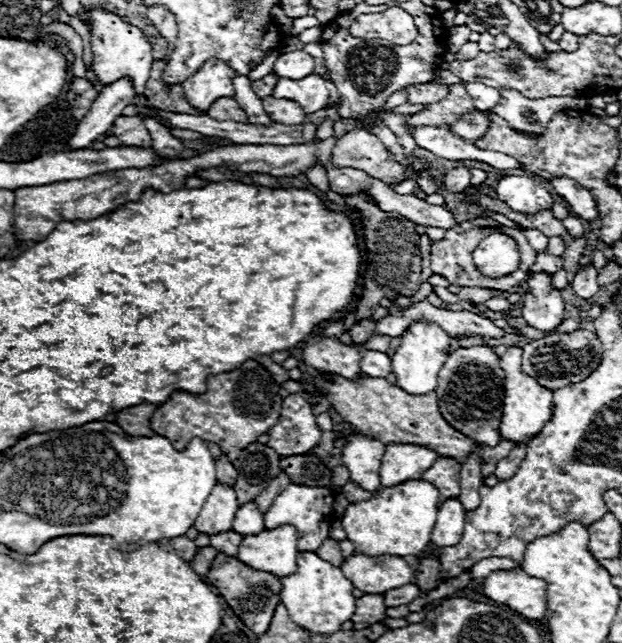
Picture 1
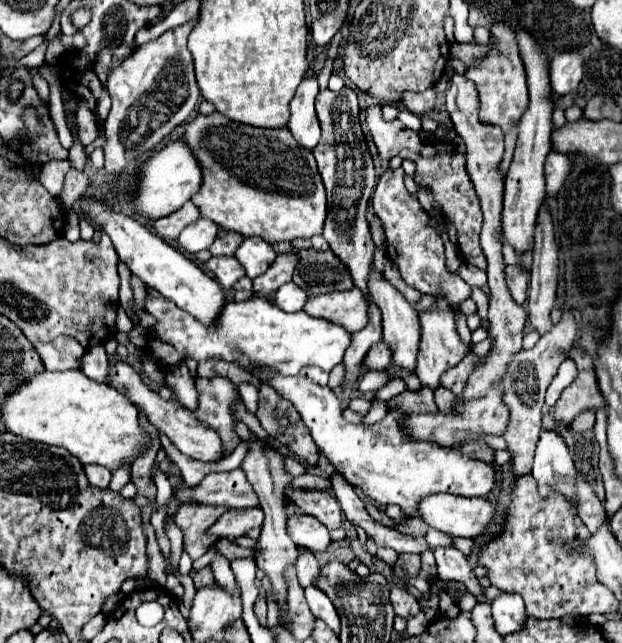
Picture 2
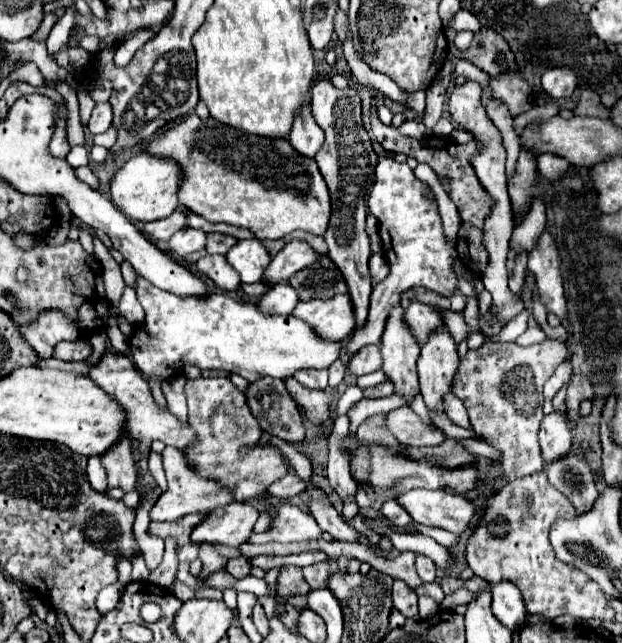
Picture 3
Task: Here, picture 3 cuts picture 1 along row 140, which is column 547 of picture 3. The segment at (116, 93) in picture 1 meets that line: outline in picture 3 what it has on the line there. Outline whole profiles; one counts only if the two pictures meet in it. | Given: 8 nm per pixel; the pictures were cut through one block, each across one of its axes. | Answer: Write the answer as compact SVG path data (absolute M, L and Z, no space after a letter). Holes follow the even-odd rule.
M568 66L550 68L542 76L542 88L552 100L560 100L560 98L572 96L572 92L576 90L576 84L578 84L578 76Z

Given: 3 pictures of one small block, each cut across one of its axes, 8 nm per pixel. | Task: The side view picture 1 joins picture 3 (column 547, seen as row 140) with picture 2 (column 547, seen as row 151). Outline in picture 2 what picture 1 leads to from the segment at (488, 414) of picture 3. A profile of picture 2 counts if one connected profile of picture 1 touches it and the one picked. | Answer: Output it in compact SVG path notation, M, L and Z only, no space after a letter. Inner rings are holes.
M564 306L564 316L562 320L548 332L544 334L534 348L530 350L520 350L512 356L512 360L506 366L506 374L502 378L504 382L504 394L502 402L508 406L508 428L502 434L502 438L508 442L508 452L510 452L510 464L514 476L530 474L532 472L532 462L534 462L534 448L538 442L538 434L542 430L542 406L544 406L544 394L548 384L558 372L558 366L562 360L568 358L568 352L572 350L576 336L576 324L574 318L566 312Z

